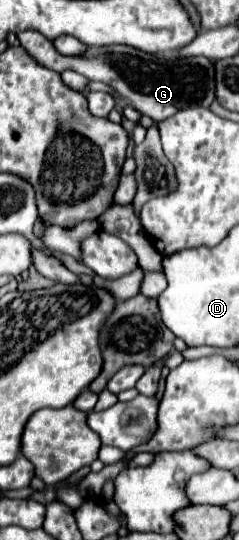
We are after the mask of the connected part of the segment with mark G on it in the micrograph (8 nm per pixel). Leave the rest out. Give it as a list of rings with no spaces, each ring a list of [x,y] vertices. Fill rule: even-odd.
[[[20,31],[18,41],[28,51],[28,55],[32,55],[32,59],[36,59],[46,69],[52,69],[56,73],[72,69],[92,81],[112,85],[120,93],[120,97],[124,97],[142,115],[152,117],[156,123],[188,107],[210,107],[212,101],[216,99],[216,87],[214,87],[216,61],[202,55],[162,59],[128,45],[108,45],[108,47],[88,45],[82,55],[60,55],[54,49],[52,41],[48,41],[38,31]]]

